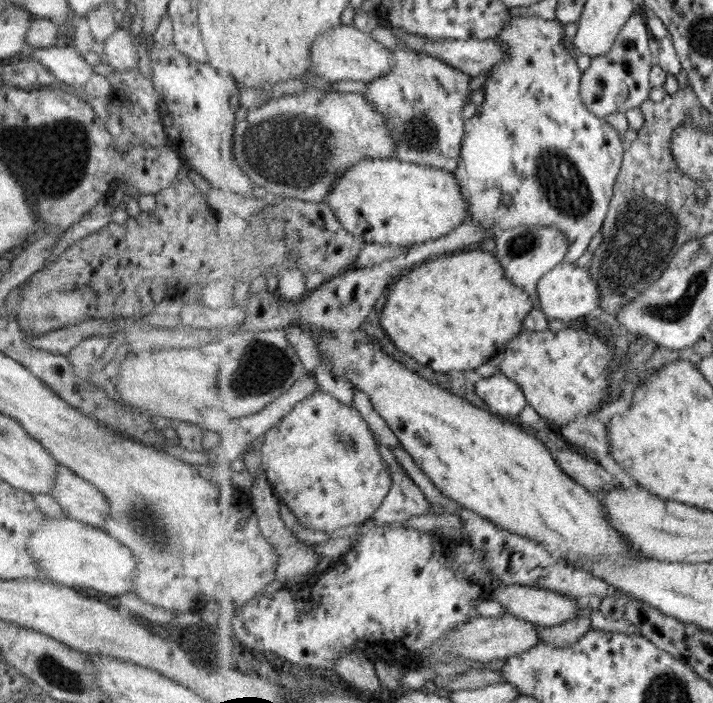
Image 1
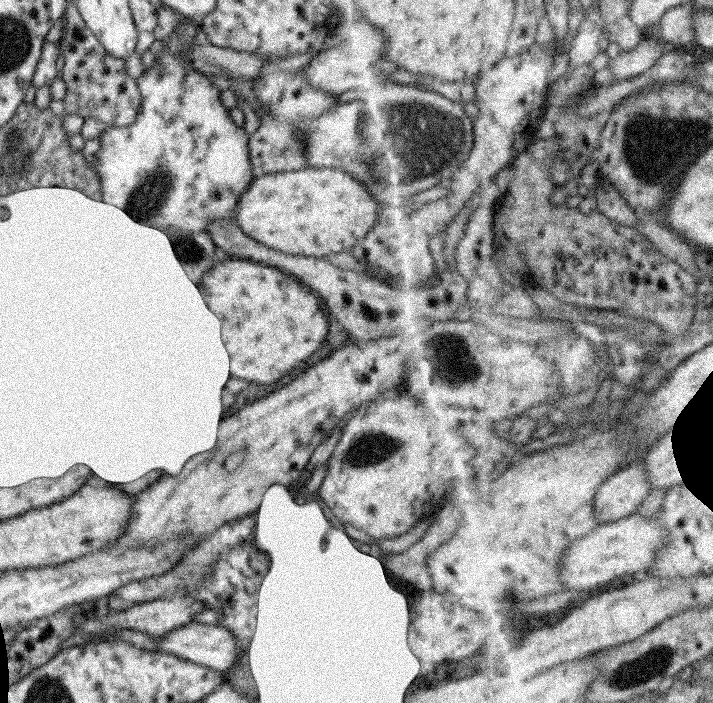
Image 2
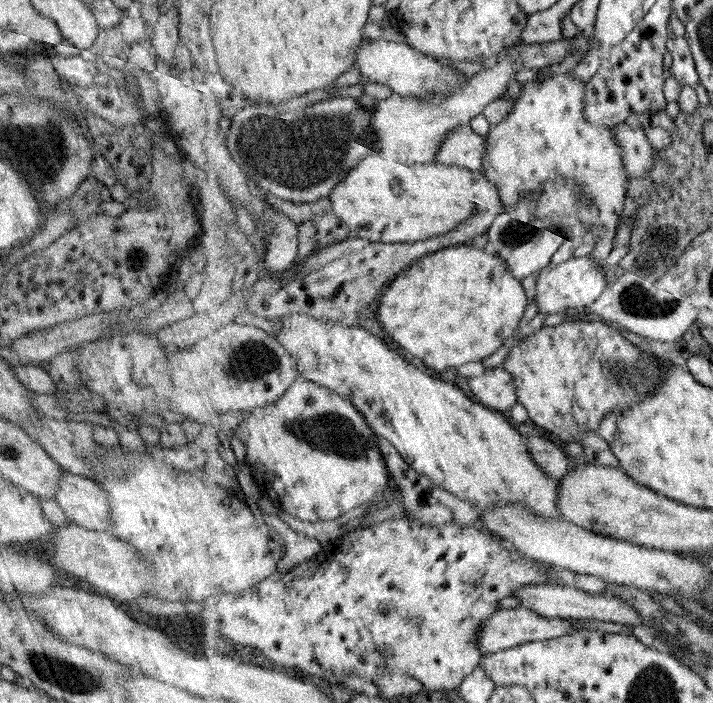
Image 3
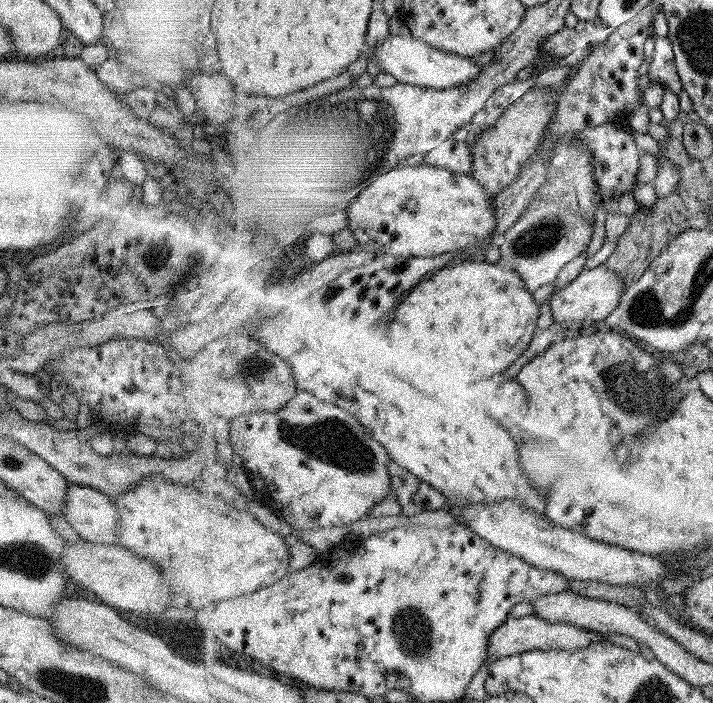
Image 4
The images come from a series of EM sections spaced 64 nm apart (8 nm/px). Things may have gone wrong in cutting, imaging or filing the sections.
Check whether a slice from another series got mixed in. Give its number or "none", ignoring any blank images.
none

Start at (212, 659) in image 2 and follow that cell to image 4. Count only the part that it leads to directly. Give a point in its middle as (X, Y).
(516, 634)

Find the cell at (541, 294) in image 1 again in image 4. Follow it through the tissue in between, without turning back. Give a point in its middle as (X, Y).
(594, 292)

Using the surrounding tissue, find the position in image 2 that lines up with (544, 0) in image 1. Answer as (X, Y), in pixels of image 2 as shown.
(170, 9)

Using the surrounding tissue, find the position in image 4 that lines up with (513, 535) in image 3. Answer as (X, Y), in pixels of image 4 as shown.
(511, 543)

